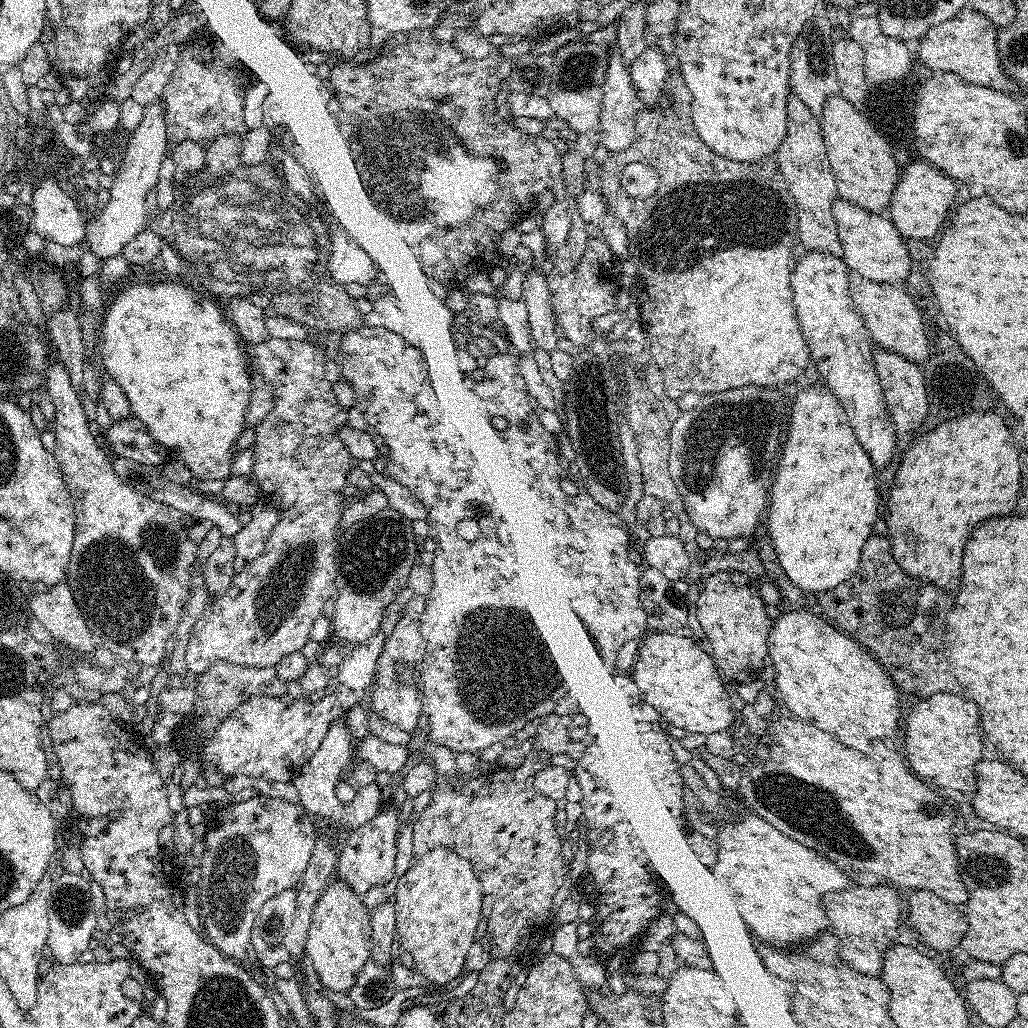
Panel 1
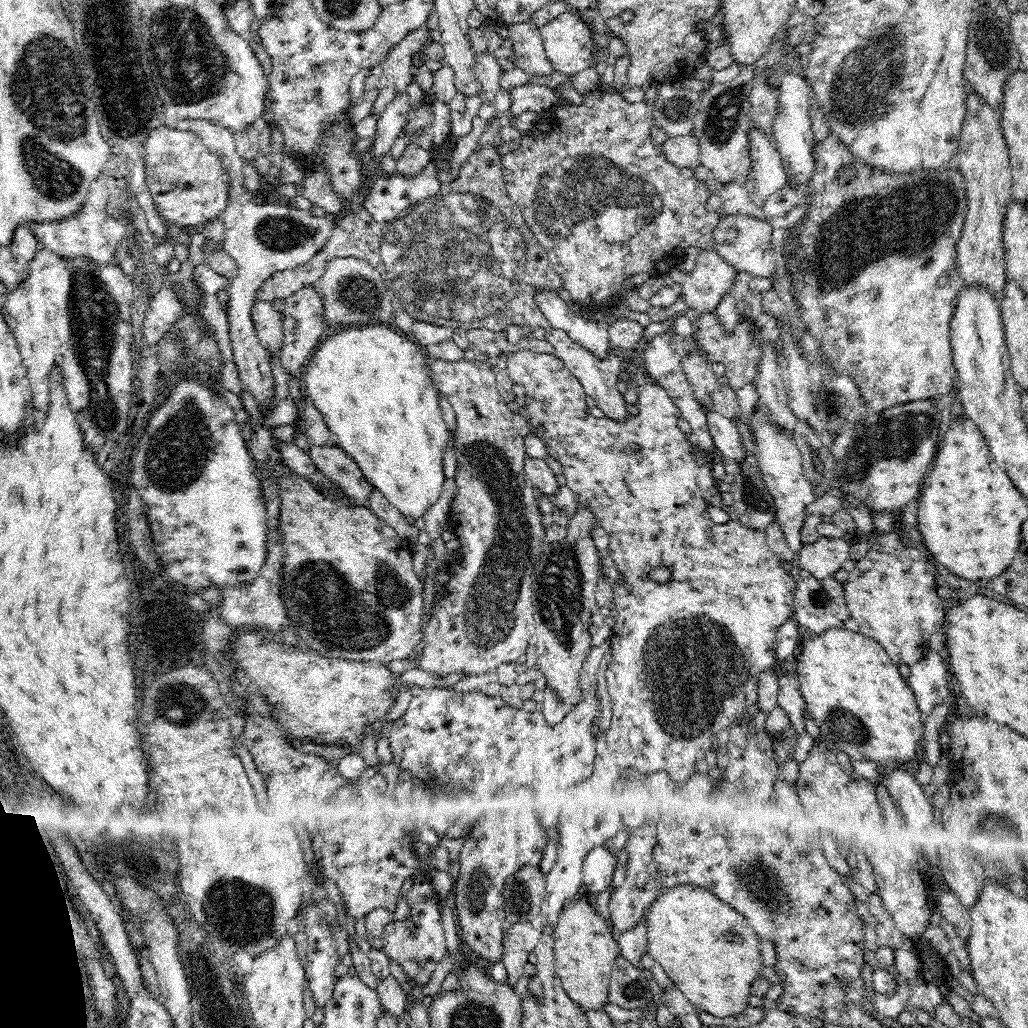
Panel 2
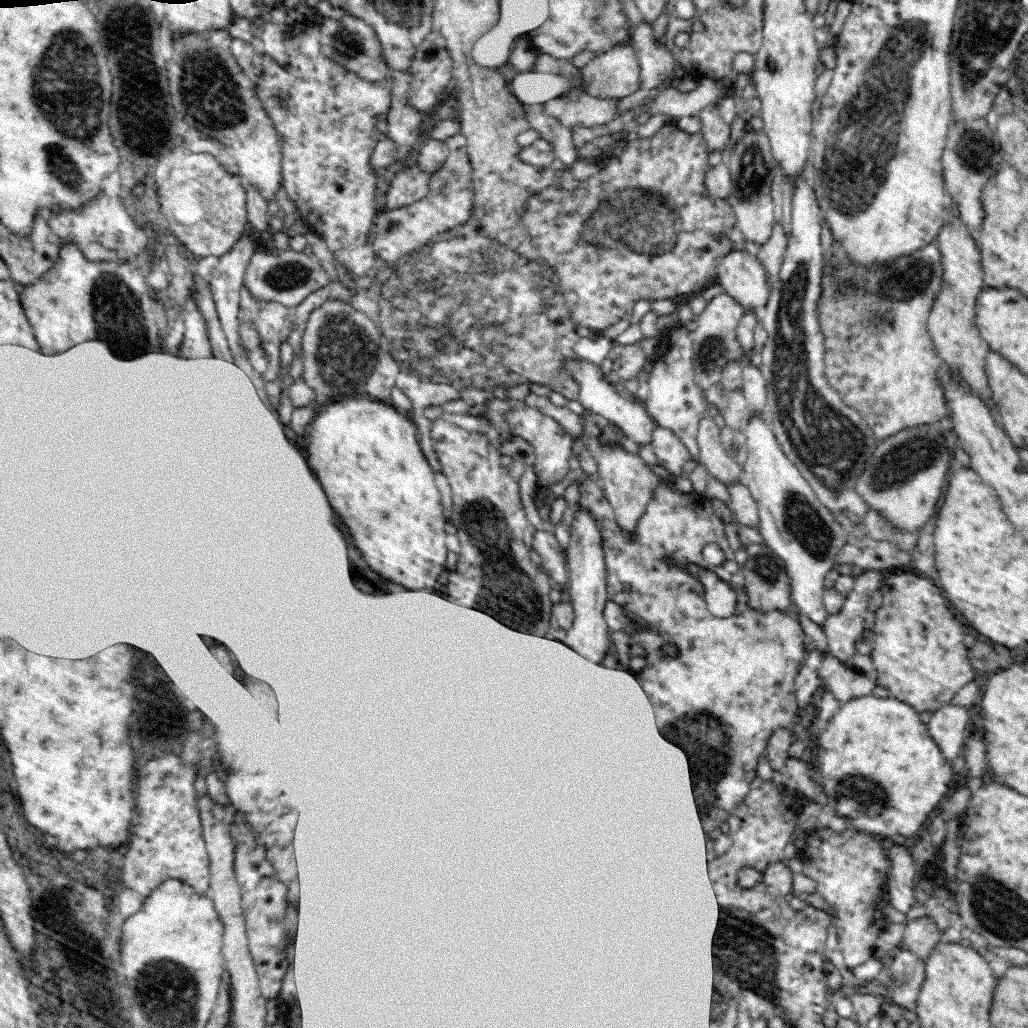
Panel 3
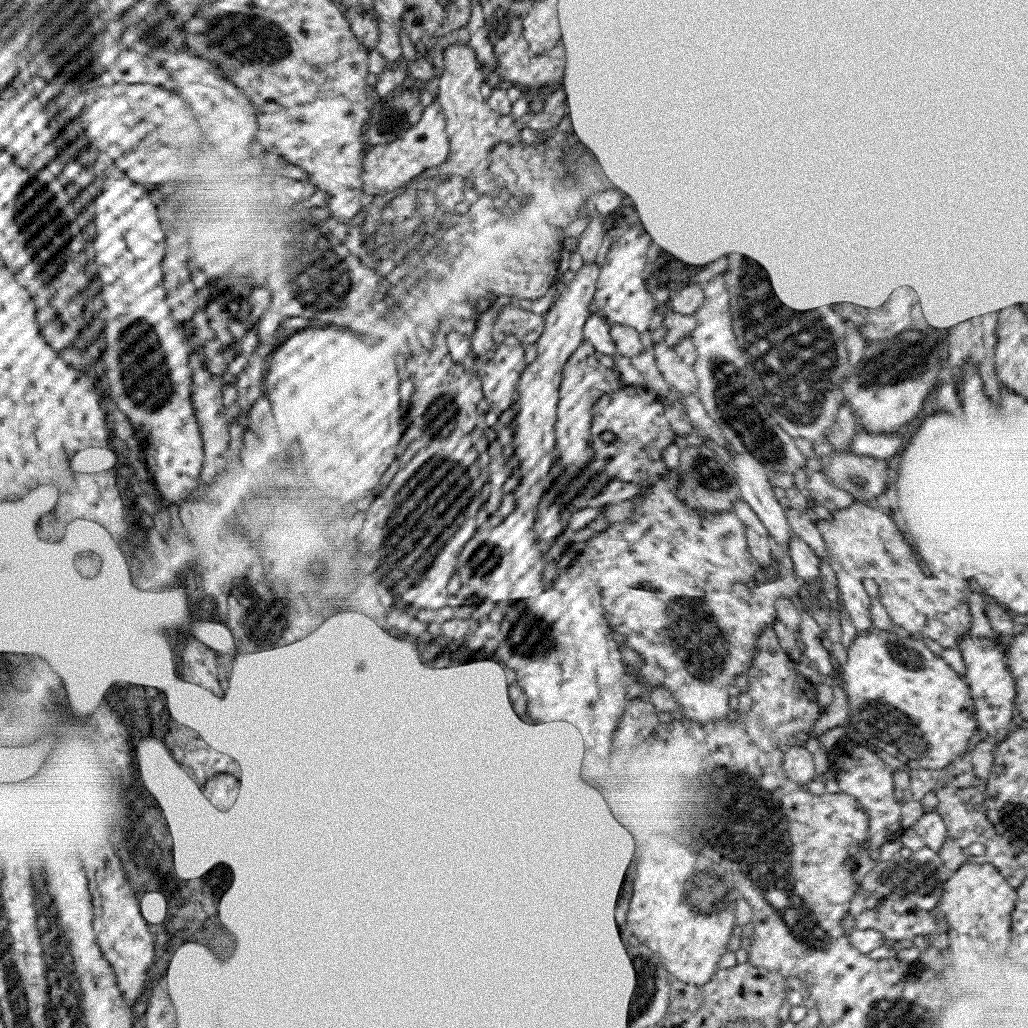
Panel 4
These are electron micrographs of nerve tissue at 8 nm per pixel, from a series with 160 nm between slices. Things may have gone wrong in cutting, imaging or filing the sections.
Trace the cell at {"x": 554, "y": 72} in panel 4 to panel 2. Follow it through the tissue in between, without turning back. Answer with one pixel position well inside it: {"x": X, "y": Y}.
{"x": 529, "y": 55}

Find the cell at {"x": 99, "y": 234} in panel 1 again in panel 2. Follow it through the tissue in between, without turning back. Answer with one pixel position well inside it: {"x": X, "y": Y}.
{"x": 394, "y": 119}

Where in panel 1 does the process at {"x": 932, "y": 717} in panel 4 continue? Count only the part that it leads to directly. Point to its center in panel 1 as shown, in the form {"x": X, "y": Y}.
{"x": 677, "y": 675}

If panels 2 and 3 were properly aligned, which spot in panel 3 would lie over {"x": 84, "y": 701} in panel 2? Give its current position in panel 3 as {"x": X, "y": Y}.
{"x": 79, "y": 766}

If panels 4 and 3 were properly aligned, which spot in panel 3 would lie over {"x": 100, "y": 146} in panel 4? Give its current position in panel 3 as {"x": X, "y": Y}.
{"x": 172, "y": 218}

